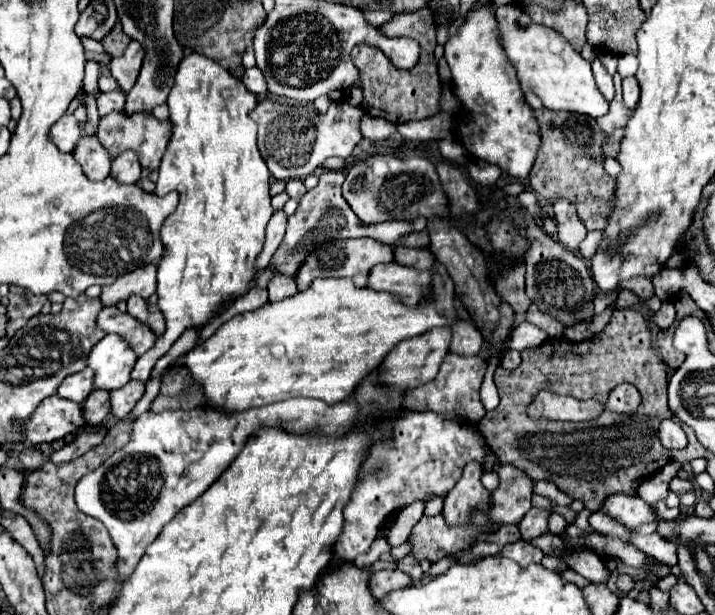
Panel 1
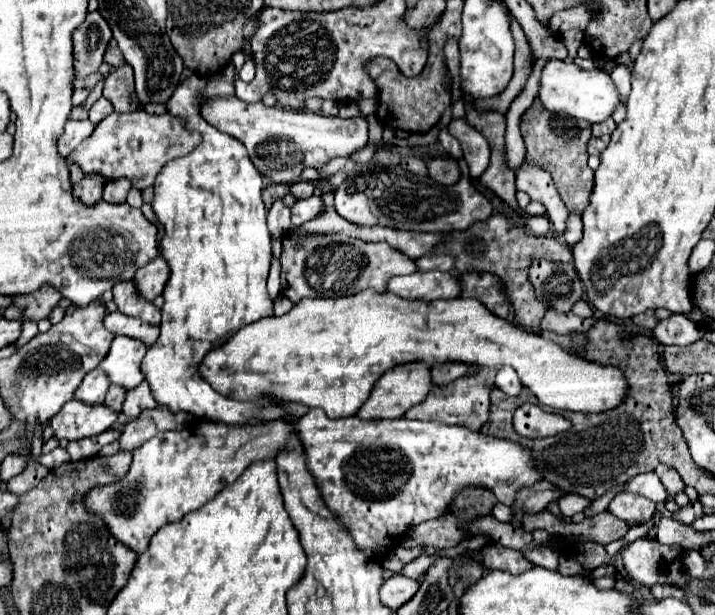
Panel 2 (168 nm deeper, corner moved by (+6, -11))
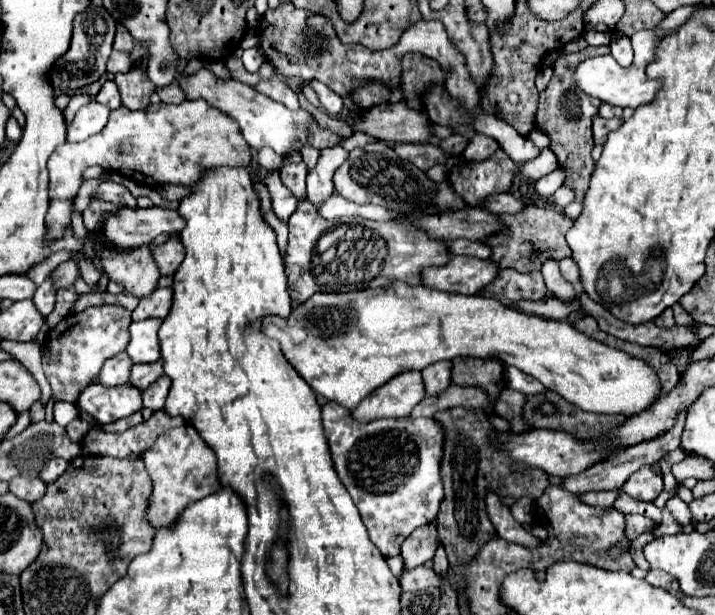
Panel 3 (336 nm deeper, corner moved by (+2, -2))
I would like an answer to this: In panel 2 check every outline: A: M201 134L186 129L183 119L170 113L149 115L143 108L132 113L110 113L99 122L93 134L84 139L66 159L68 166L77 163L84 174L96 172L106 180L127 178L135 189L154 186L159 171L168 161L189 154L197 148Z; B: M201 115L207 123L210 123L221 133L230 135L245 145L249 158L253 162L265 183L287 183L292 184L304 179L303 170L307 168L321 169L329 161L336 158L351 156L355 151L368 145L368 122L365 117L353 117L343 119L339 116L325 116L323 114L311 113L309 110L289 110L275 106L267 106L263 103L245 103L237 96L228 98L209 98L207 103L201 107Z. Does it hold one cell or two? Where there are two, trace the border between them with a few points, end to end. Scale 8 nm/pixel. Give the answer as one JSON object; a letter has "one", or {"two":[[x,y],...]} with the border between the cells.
{"A":"one","B":"one"}

